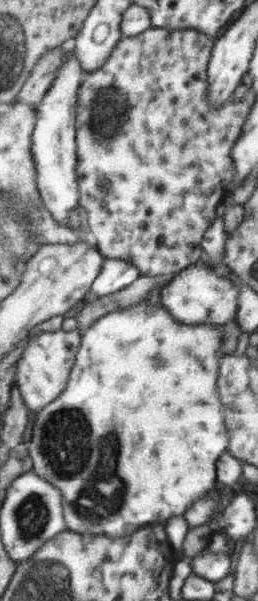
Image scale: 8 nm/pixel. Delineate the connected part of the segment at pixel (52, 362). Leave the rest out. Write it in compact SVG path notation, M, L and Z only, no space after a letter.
M54 331L40 332L31 337L21 357L17 360L17 386L24 401L34 413L41 412L46 406L51 405L64 393L68 386L72 370L76 365L78 350L82 343L82 332Z

